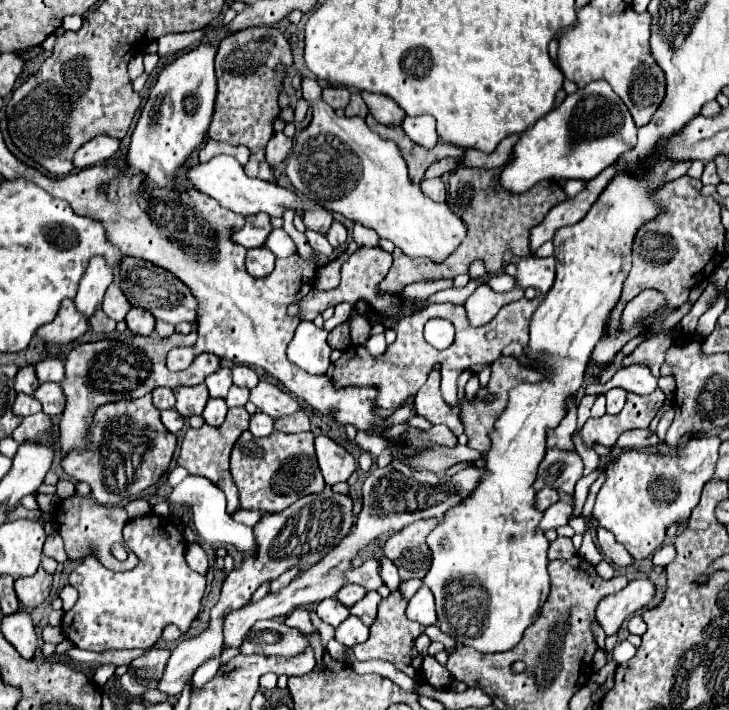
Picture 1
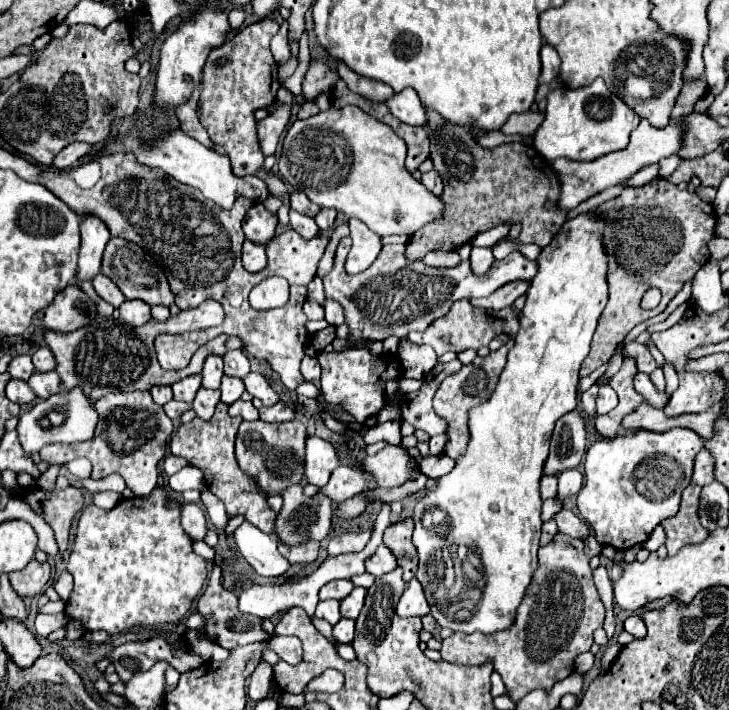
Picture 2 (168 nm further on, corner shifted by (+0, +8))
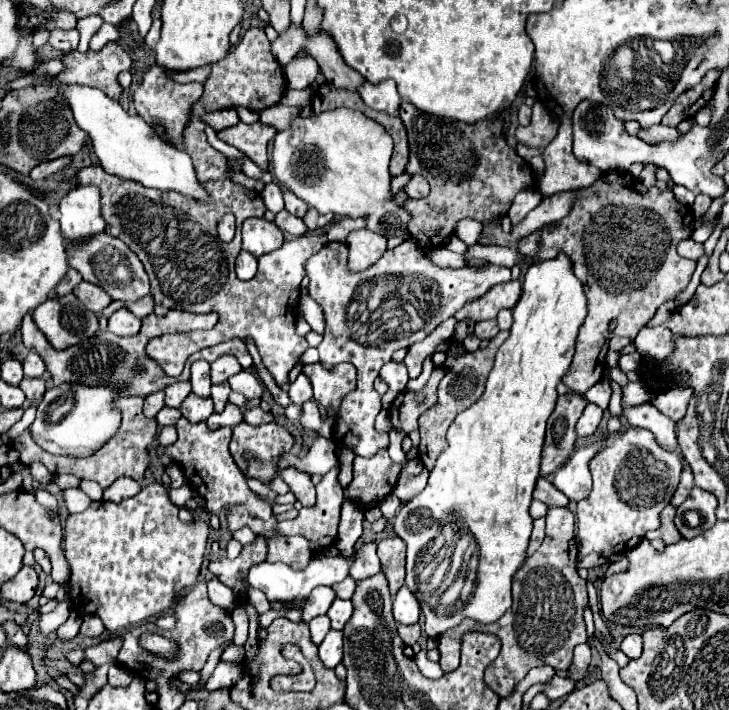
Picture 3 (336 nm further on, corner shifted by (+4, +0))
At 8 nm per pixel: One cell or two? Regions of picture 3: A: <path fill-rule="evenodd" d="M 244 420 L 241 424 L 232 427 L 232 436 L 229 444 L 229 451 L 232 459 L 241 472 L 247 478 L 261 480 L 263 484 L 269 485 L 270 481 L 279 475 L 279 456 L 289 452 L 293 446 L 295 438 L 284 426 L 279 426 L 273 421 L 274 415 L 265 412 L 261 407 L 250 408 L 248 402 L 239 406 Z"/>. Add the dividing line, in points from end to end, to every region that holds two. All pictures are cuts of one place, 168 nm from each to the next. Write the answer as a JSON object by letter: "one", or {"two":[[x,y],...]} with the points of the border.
{"A":{"two":[[243,421],[252,425],[273,421]]}}

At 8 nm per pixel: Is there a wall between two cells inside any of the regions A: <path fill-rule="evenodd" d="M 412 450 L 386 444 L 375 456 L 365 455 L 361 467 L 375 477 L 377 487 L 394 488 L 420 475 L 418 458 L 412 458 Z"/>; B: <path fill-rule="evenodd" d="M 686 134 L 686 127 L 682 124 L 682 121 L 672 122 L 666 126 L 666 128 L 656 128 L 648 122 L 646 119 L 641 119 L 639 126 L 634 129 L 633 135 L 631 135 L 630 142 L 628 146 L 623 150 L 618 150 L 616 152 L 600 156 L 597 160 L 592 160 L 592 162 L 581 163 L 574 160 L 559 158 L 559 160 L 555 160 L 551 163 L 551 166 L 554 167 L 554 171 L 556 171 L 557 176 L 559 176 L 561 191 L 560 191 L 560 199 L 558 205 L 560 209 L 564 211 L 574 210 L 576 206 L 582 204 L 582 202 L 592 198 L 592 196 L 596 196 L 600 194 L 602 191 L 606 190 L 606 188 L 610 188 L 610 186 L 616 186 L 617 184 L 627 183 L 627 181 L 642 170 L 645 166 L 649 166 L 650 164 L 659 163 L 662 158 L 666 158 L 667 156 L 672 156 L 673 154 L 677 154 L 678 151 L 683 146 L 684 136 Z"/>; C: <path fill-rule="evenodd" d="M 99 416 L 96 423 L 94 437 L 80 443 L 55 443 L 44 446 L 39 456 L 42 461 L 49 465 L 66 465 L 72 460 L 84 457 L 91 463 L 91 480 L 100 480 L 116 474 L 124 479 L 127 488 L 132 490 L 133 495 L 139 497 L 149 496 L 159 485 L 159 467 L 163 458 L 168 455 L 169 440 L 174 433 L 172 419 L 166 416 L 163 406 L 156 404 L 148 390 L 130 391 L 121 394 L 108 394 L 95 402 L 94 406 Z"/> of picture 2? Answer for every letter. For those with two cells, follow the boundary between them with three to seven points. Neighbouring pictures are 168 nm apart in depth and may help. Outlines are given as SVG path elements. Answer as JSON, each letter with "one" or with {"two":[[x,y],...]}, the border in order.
{"A":"one","B":"one","C":"one"}

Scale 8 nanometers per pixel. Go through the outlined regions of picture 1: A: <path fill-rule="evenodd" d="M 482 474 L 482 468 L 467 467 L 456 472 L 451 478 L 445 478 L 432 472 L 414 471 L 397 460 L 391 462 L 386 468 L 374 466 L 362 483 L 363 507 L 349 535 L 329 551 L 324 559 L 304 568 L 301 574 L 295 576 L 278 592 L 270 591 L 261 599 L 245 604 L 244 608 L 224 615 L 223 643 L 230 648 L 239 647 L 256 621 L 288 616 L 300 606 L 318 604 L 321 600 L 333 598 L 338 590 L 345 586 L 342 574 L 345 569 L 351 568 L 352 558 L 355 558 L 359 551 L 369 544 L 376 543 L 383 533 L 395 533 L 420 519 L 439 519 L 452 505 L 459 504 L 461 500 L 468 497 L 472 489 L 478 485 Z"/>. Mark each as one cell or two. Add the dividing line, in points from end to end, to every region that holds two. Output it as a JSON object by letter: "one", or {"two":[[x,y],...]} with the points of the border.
{"A":"one"}

